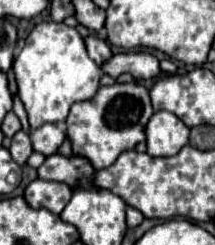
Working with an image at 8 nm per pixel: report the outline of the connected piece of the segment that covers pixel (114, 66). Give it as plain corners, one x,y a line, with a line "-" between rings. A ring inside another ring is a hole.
145,52
115,54
101,68
103,68
103,72
107,72
113,78
117,78
123,72
129,72
135,80
151,80
161,74
159,60
153,54
145,54

